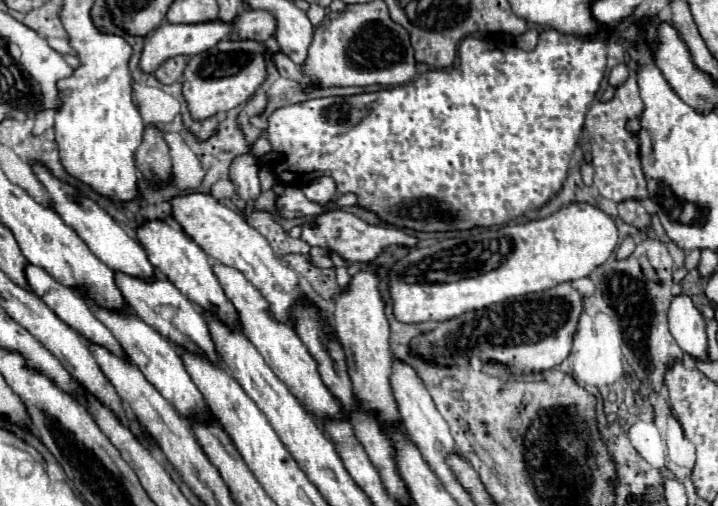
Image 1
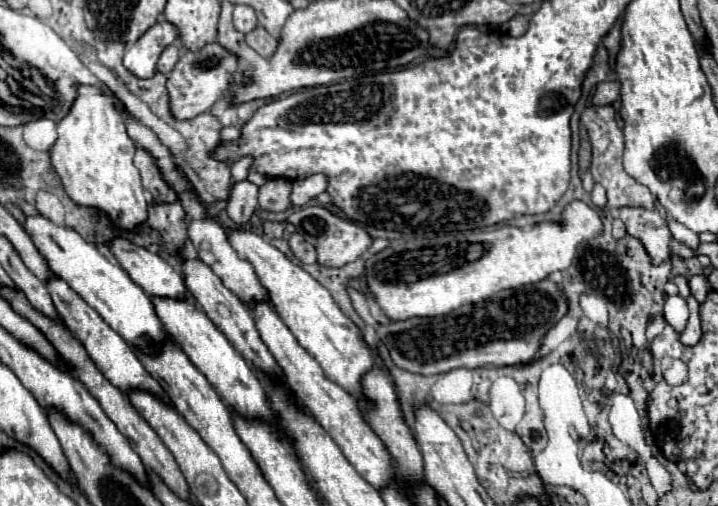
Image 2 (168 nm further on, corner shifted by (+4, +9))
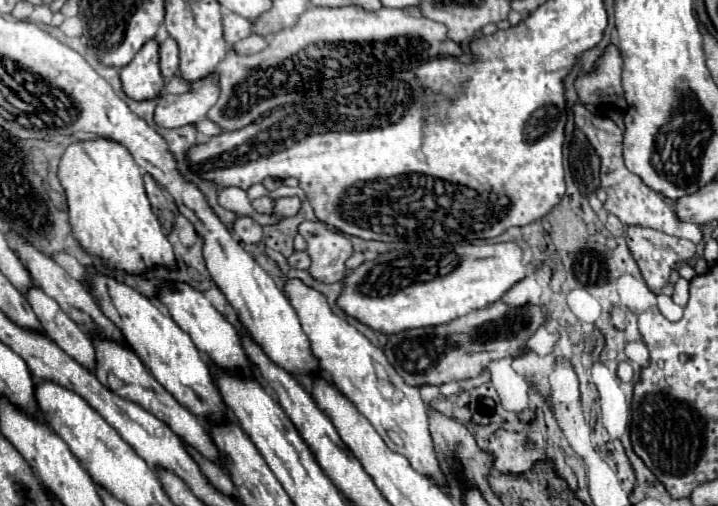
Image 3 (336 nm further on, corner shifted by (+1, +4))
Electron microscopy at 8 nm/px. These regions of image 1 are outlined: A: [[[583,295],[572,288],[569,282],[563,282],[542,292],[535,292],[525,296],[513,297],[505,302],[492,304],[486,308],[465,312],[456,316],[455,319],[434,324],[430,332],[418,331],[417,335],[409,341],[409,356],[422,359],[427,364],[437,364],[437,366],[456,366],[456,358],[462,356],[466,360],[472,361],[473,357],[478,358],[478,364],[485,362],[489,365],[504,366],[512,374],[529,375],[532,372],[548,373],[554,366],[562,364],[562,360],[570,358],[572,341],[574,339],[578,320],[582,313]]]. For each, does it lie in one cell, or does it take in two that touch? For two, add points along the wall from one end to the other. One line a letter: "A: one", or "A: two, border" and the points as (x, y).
A: one

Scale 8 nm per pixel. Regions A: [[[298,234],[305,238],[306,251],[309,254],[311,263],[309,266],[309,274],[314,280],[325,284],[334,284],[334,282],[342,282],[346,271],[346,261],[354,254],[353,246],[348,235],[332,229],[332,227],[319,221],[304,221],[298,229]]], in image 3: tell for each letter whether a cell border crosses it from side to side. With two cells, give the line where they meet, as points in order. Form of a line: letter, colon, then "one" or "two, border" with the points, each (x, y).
A: one

